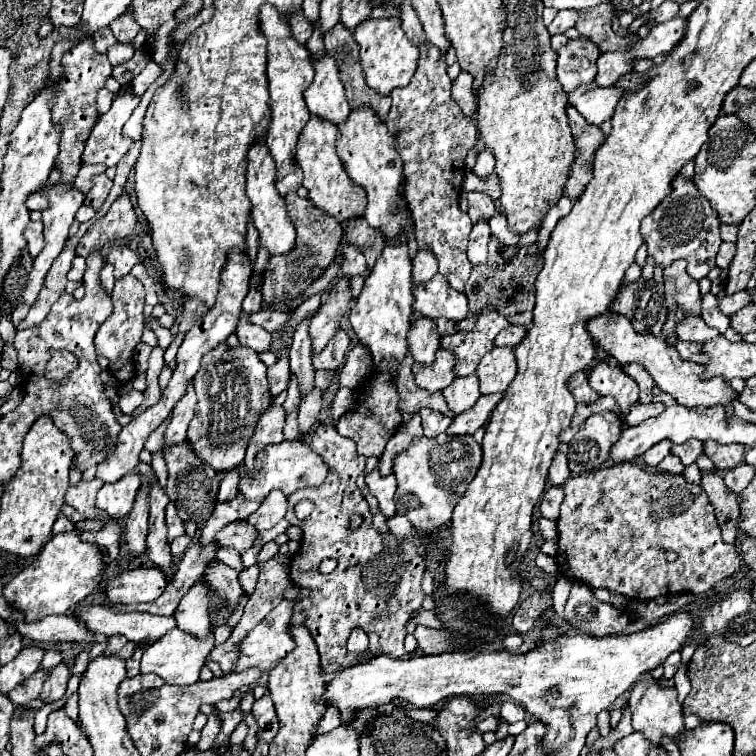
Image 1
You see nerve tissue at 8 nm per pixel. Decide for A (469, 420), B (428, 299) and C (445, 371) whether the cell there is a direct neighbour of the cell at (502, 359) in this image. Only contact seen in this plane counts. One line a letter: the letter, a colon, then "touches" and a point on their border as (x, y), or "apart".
A: touches (492, 393)
B: apart
C: apart

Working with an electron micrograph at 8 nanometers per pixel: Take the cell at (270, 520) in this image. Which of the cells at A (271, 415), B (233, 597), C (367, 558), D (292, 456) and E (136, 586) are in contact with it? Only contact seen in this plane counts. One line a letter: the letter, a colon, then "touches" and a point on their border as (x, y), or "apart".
A: apart
B: apart
C: touches (287, 506)
D: touches (273, 490)
E: apart

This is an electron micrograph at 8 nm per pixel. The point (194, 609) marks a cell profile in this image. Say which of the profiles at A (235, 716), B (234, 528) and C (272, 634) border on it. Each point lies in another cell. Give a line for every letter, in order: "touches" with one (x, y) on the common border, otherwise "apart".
A: apart
B: apart
C: apart

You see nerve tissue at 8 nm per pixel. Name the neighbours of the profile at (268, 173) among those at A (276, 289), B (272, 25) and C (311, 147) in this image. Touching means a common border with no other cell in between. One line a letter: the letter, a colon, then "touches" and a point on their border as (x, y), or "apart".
A: touches (294, 228)
B: touches (275, 166)
C: apart

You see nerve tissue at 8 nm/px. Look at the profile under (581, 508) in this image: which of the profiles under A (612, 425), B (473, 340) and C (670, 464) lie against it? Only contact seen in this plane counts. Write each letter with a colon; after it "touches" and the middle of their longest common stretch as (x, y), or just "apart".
A: touches (590, 471)
B: apart
C: touches (670, 473)

